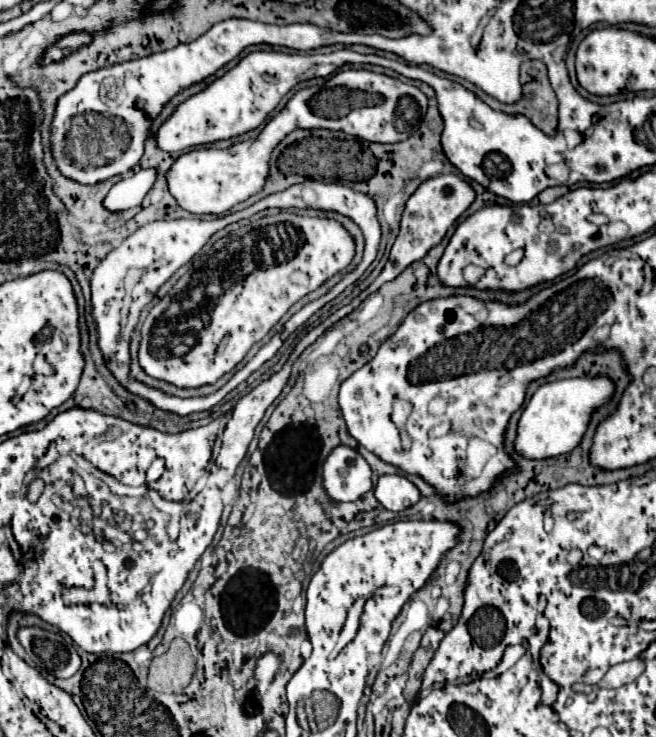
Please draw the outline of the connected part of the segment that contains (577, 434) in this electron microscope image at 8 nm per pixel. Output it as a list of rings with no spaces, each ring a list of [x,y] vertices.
[[[606,376],[568,378],[540,386],[526,404],[518,422],[516,450],[526,458],[552,458],[576,448],[586,432],[590,414],[606,404],[614,394],[614,384]]]

